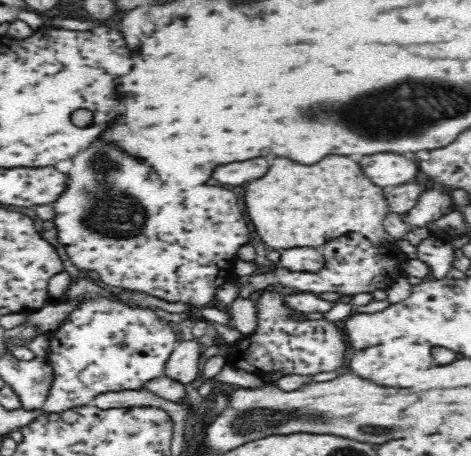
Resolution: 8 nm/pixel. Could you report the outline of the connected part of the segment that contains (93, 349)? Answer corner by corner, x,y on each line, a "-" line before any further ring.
71,278
56,304
75,304
60,327
49,333
49,359
54,367
55,384
42,411
61,413
77,406
90,405
90,401
106,392
143,389
144,384
162,376
166,362
179,341
176,326
158,318
152,308
130,306
116,298
116,293
102,288
99,282
84,278

